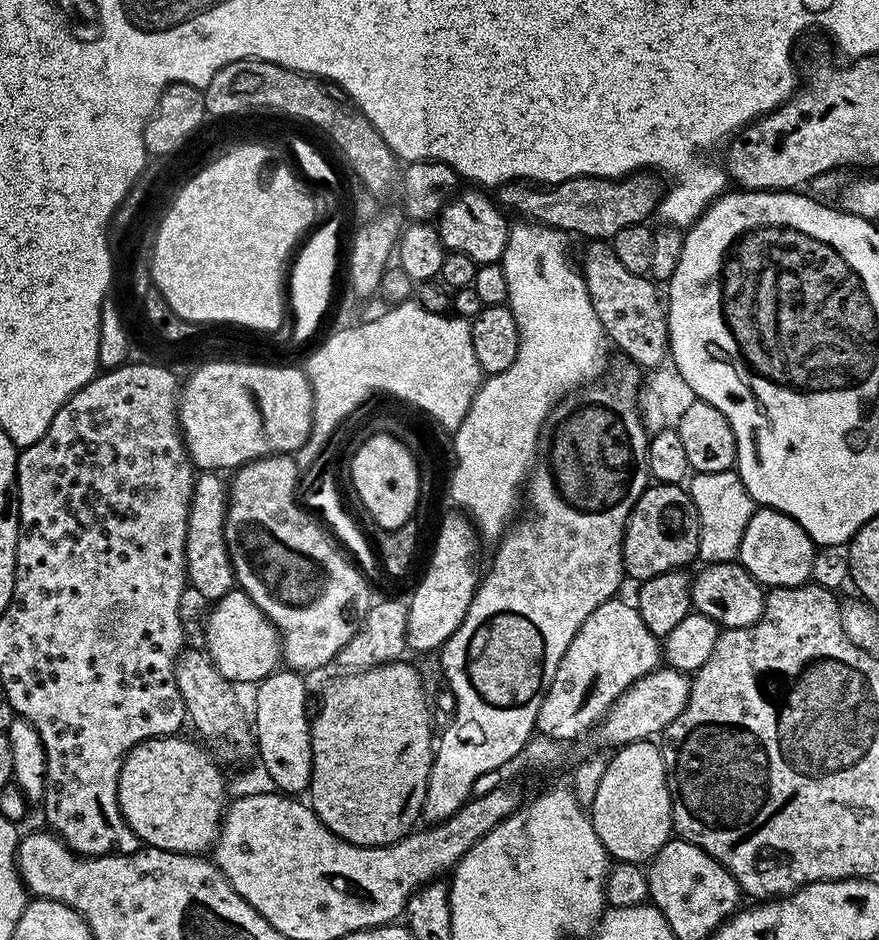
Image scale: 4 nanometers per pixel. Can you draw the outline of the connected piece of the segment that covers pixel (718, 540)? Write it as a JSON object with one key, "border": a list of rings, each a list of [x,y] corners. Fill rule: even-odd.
{"border":[[[698,472],[691,477],[690,495],[696,513],[700,519],[700,550],[699,559],[708,564],[726,564],[735,561],[740,555],[742,534],[746,530],[746,522],[750,522],[754,511],[753,505],[728,504],[728,487],[740,488],[740,477],[728,472]]]}

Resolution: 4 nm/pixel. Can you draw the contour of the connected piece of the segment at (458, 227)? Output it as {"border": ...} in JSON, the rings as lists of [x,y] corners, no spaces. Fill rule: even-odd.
{"border":[[[474,186],[468,188],[464,192],[459,191],[440,210],[436,220],[440,241],[447,251],[466,254],[478,266],[499,263],[504,257],[506,242],[509,241],[510,222],[495,199],[484,193],[487,191]]]}

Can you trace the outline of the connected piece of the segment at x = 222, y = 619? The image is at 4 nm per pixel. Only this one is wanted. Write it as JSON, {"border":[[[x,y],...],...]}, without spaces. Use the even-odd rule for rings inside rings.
{"border":[[[230,591],[211,608],[212,613],[204,624],[203,647],[224,680],[255,686],[281,667],[280,633],[245,592]]]}

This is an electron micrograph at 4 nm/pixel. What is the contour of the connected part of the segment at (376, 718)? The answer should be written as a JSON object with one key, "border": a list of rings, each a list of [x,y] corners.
{"border":[[[393,662],[380,664],[365,672],[349,672],[337,675],[337,680],[324,692],[320,700],[320,709],[315,709],[310,720],[312,729],[312,783],[310,785],[310,807],[317,818],[329,828],[339,839],[348,844],[356,844],[359,848],[387,848],[389,844],[397,844],[402,837],[417,827],[416,819],[421,819],[424,811],[424,799],[428,789],[428,779],[432,769],[434,755],[434,732],[432,736],[432,716],[428,713],[428,704],[424,701],[424,688],[420,685],[420,676],[412,664]]]}

